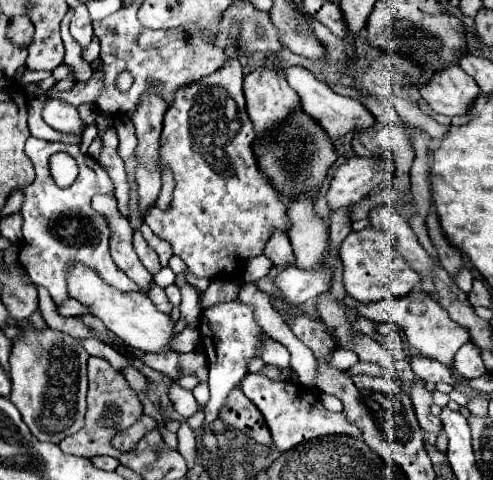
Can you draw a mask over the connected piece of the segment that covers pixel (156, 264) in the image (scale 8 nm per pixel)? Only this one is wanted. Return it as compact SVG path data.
M136 230L134 232L134 250L136 250L136 254L138 254L138 258L140 258L140 262L146 266L146 270L148 272L160 272L160 260L158 260L158 254L146 244L146 240L142 238L142 234L140 234L140 230Z

